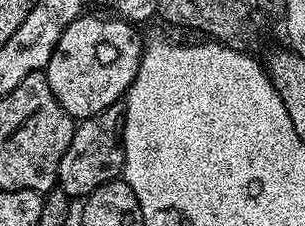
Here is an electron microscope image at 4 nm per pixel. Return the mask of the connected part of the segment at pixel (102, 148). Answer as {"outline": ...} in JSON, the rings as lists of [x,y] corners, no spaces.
{"outline":[[[121,102],[113,103],[99,115],[91,119],[81,120],[75,126],[74,136],[60,161],[57,186],[65,195],[85,197],[91,195],[100,185],[111,183],[119,178],[124,165],[124,149],[122,148],[122,121],[124,107]]]}

